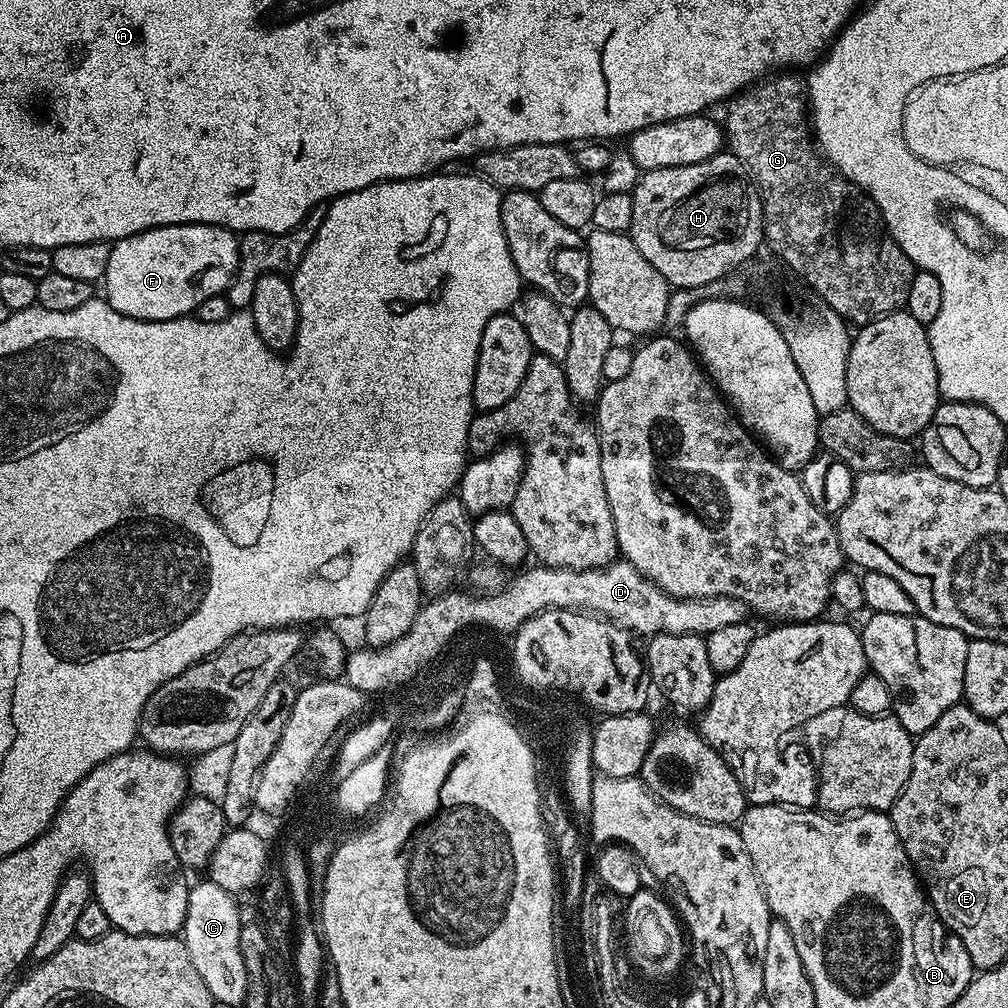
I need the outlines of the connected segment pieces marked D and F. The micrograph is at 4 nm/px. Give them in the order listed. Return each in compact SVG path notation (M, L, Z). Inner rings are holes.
M623 558L613 560L604 568L586 570L535 567L525 567L525 572L520 577L505 583L499 592L467 596L461 590L453 590L429 599L414 618L410 630L393 644L380 648L364 646L361 652L356 652L353 656L351 653L344 662L343 679L366 694L400 688L403 684L410 683L423 668L430 667L437 659L436 664L449 651L448 643L451 640L453 643L465 630L479 626L481 629L493 628L496 632L512 634L547 608L574 608L599 614L603 619L627 628L633 634L641 632L644 638L657 636L660 632L692 632L696 636L704 636L722 626L745 622L750 616L745 604L729 596L683 600L666 594L666 590L647 580L630 561Z
M163 224L161 228L147 228L136 236L115 241L110 250L110 262L106 262L106 274L102 281L103 295L108 305L118 314L139 320L178 320L195 313L206 298L227 293L236 267L240 261L237 233L221 228L219 224Z

